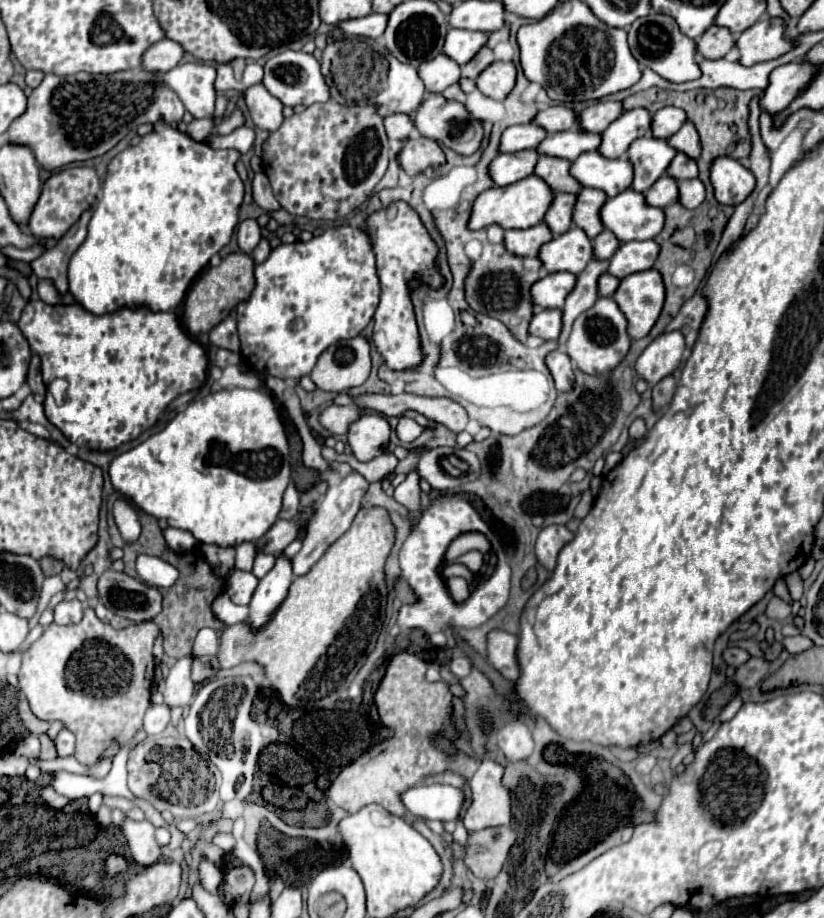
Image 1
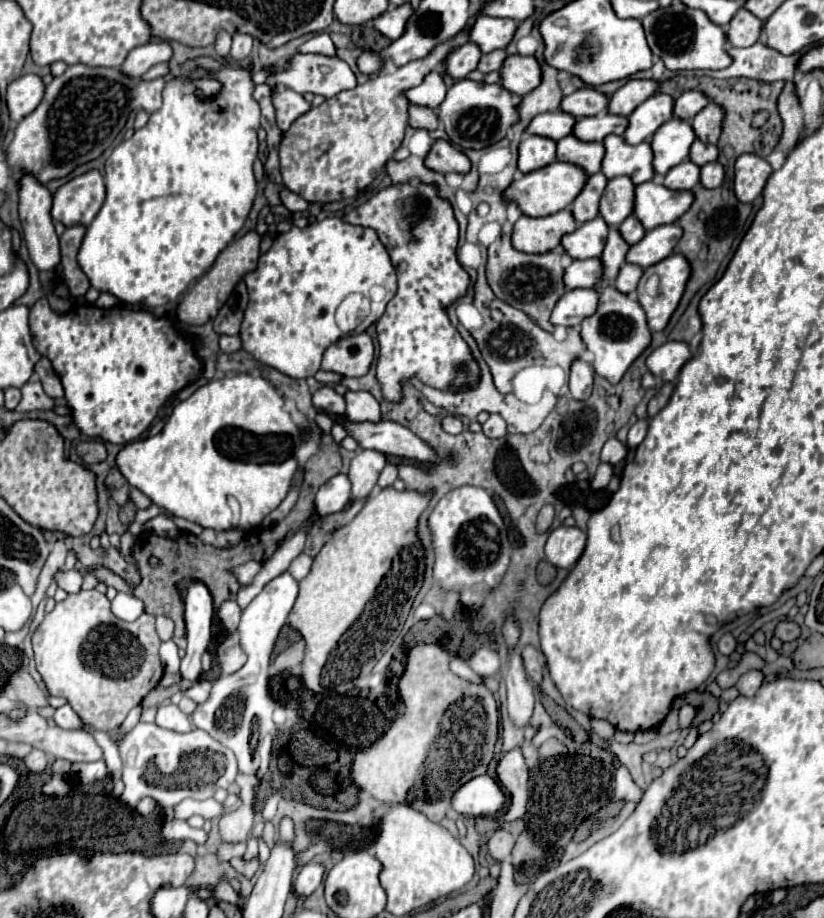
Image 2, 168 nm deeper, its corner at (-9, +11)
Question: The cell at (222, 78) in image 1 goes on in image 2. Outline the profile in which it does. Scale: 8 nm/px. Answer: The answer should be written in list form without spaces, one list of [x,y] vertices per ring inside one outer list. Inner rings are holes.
[[[236,33],[236,35],[232,37],[232,51],[230,51],[230,57],[232,57],[236,63],[244,61],[244,59],[250,55],[252,45],[254,45],[254,39],[252,39],[250,35]]]

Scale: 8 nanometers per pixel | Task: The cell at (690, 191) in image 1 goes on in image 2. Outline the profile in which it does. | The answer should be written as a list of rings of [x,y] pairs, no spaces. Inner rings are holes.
[[[706,163],[700,167],[700,183],[706,189],[716,189],[720,187],[724,179],[724,169],[720,163]]]

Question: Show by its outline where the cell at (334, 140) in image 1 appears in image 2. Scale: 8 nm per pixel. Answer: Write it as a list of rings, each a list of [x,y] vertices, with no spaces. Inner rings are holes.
[[[460,31],[452,41],[438,45],[426,59],[410,61],[390,73],[380,73],[364,85],[340,91],[322,105],[306,111],[306,115],[300,115],[290,129],[282,133],[280,141],[280,173],[284,187],[310,203],[344,201],[366,189],[404,139],[410,103],[402,97],[402,91],[420,85],[424,75],[436,69],[456,43],[466,43],[466,31]]]

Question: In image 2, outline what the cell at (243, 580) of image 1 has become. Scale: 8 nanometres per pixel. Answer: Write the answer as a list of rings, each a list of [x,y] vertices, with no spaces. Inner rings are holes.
[[[248,561],[248,563],[240,565],[240,567],[236,567],[234,573],[236,573],[240,585],[250,585],[250,583],[254,581],[254,577],[258,575],[260,569],[262,569],[262,563],[258,563],[258,561]]]

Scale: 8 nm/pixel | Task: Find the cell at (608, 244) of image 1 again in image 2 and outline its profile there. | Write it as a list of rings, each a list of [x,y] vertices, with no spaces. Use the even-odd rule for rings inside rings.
[[[630,215],[628,219],[624,219],[624,221],[618,225],[618,231],[620,231],[622,239],[624,239],[628,245],[638,243],[638,241],[644,237],[644,233],[646,233],[646,229],[640,225],[640,221],[638,221],[634,215]]]

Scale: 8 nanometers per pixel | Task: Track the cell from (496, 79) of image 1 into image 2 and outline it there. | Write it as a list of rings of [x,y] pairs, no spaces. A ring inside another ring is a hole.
[[[508,55],[500,69],[500,77],[506,91],[522,97],[540,83],[540,65],[534,57]]]

